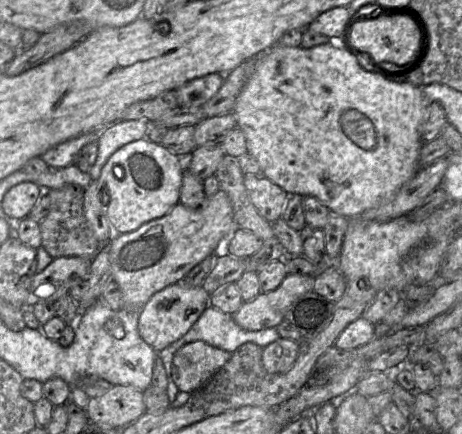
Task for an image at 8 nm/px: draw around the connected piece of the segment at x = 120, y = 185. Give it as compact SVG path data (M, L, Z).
M147 138L133 141L110 156L101 169L97 180L102 204L106 207L108 220L115 234L133 232L143 224L165 216L179 203L183 171L186 166L184 158L178 157L161 144Z

